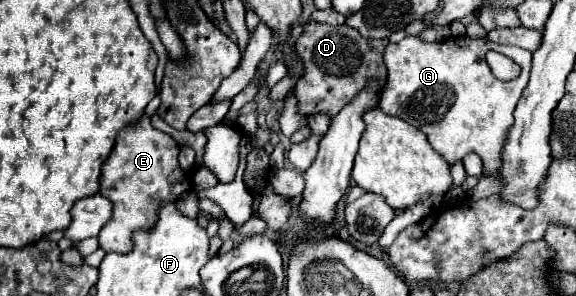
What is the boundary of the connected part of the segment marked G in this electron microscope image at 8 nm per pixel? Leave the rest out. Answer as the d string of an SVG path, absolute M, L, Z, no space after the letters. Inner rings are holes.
M406 36L402 42L386 46L384 64L388 68L388 84L380 94L380 110L422 130L448 164L460 162L468 152L476 152L484 162L484 176L500 170L502 150L514 120L512 112L530 78L532 52L496 44L488 38L448 38L428 44L418 36ZM488 50L512 58L522 68L522 74L512 82L498 80L486 64Z

